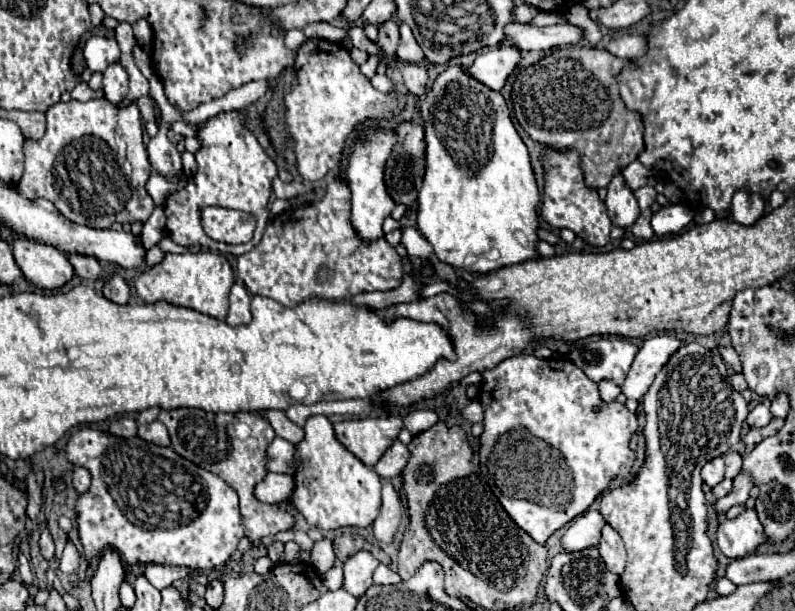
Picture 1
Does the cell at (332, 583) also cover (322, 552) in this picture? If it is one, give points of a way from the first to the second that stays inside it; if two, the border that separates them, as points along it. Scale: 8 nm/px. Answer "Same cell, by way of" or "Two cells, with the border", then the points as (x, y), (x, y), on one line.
Two cells, with the border (320, 575), (330, 570), (330, 568), (332, 568), (332, 566), (335, 566), (335, 563), (337, 562)

